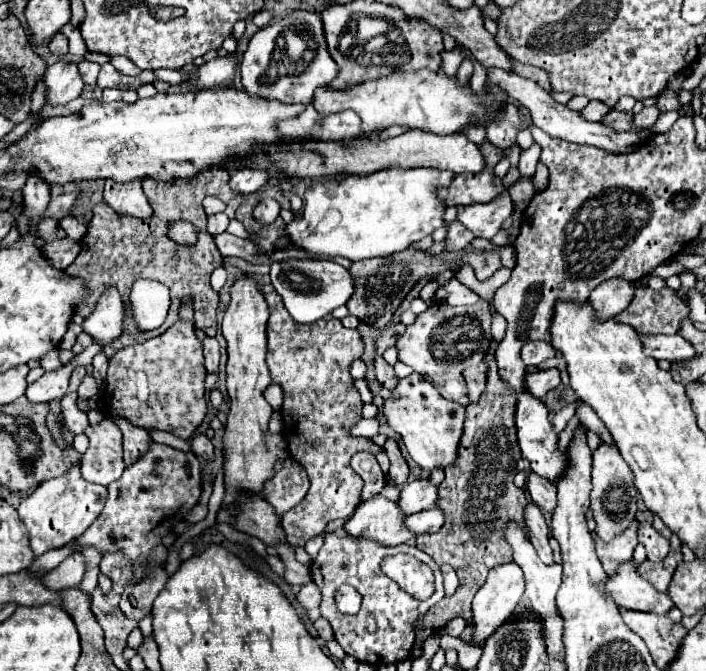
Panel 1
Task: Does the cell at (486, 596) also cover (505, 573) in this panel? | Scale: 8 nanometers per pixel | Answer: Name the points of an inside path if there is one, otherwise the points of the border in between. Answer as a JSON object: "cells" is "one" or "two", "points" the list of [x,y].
{"cells":"one","points":[[492,584]]}

